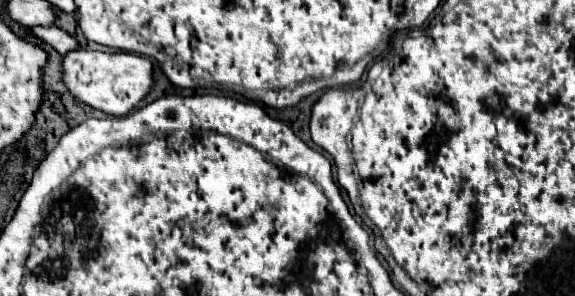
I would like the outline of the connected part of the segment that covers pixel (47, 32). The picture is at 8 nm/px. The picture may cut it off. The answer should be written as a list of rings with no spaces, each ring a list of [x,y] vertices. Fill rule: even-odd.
[[[35,26],[35,28],[31,28],[31,32],[39,40],[47,42],[49,46],[53,46],[59,54],[65,54],[67,50],[75,50],[77,48],[77,40],[73,36],[69,36],[65,30],[57,28],[57,26]]]

